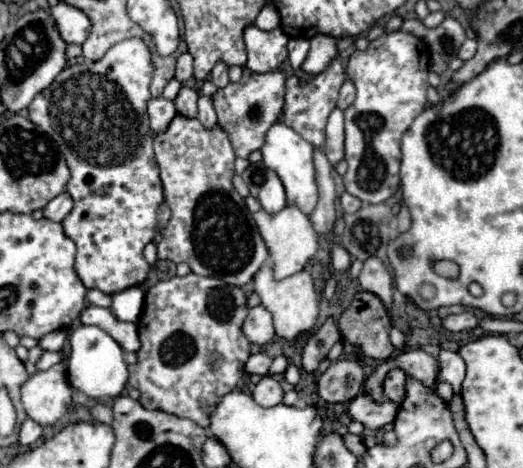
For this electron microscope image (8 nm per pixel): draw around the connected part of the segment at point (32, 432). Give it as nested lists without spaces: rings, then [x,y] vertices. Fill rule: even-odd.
[[[26,419],[26,421],[22,423],[22,427],[20,427],[18,443],[20,443],[20,445],[32,445],[32,443],[36,443],[40,437],[42,437],[42,427],[40,427],[36,421]]]

